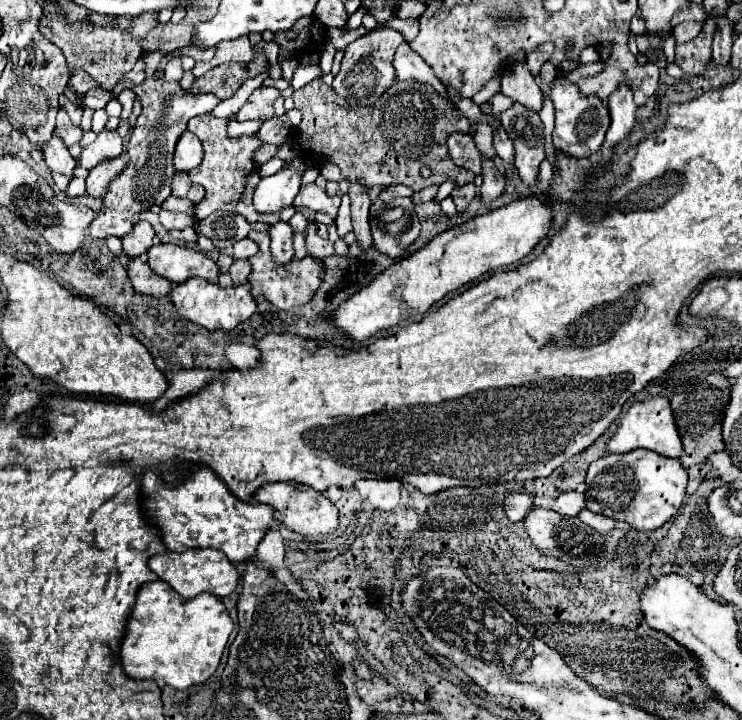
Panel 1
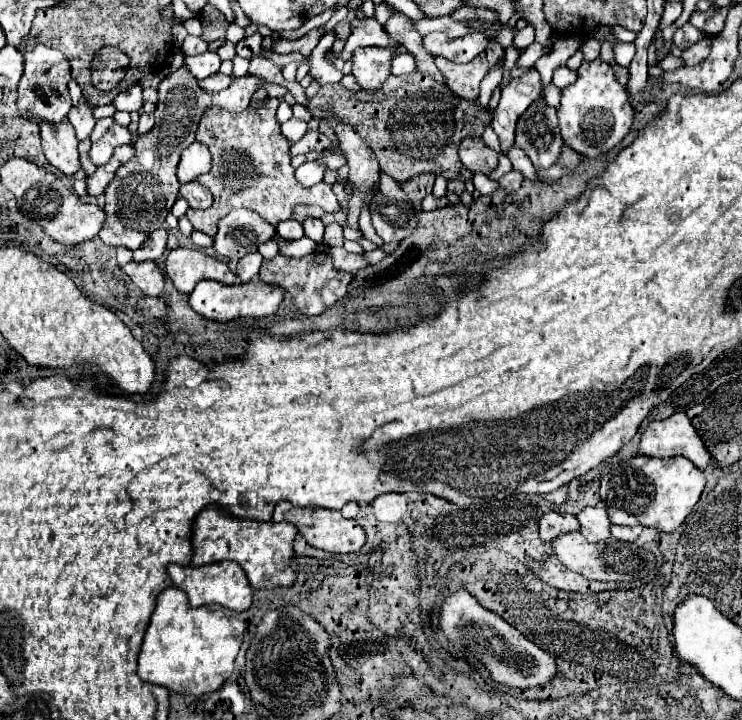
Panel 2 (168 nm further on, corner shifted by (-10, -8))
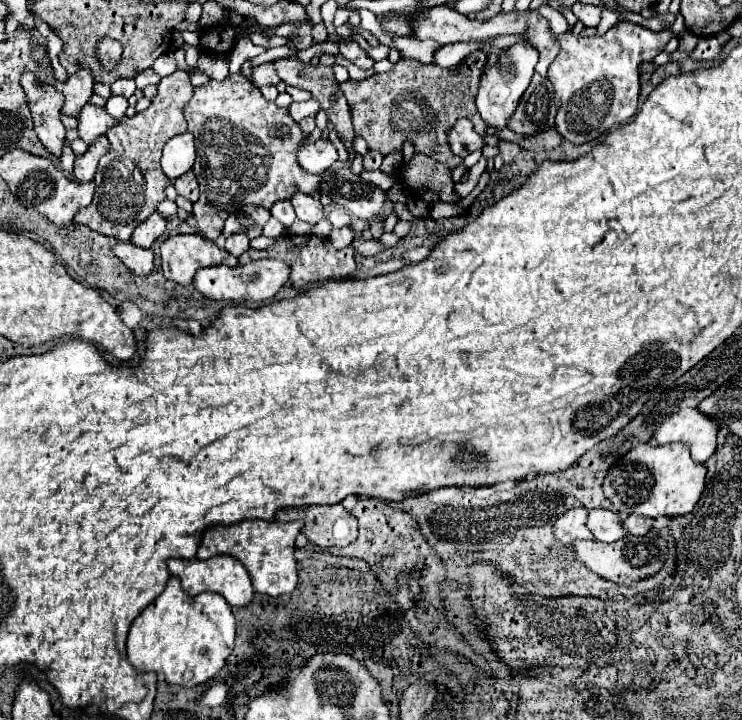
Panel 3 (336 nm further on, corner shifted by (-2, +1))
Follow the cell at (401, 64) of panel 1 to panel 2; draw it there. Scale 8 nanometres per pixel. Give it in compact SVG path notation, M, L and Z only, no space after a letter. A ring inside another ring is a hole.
M400 53L394 57L394 61L392 61L392 73L394 75L408 75L412 71L416 71L416 63L414 63L412 53Z

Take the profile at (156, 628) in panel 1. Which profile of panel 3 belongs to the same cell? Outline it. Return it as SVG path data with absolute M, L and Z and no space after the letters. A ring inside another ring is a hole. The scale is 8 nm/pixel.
M170 576L166 590L142 610L142 614L132 622L132 628L128 632L128 658L134 668L144 672L156 672L164 674L168 684L178 684L184 688L202 684L216 676L216 672L224 666L228 654L234 648L234 632L236 632L236 620L228 606L228 602L216 594L216 592L203 592L197 596L188 596L180 588L180 580L176 576Z

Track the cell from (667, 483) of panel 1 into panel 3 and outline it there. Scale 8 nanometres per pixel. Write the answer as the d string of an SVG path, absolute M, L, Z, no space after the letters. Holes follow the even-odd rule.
M638 444L616 466L610 468L608 476L604 478L602 488L604 488L606 498L614 504L614 508L618 508L618 512L626 512L626 514L636 512L640 516L658 518L658 516L688 514L700 500L700 496L704 492L704 484L706 484L706 466L692 460L688 446L684 446L684 444L658 444L658 446Z

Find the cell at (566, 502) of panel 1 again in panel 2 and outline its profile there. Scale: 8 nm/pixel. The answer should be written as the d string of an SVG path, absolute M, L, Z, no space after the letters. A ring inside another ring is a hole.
M602 505L584 507L584 511L580 511L580 515L576 515L576 519L580 521L580 531L588 541L604 541L604 539L612 537L608 531L610 519Z

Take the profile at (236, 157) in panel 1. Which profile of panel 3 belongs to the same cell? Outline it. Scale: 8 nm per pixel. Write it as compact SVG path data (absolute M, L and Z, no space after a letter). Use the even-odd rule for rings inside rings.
M230 74L222 82L210 80L194 88L192 100L184 106L184 118L196 142L196 162L192 170L200 184L200 198L194 204L194 216L200 234L208 240L216 240L222 234L228 214L240 210L246 204L270 208L272 202L288 200L294 192L316 194L316 190L320 188L322 178L304 172L296 160L300 144L308 138L308 134L302 132L298 122L294 122L288 108L278 108L274 102L266 100L262 92L252 86L252 82L242 74Z

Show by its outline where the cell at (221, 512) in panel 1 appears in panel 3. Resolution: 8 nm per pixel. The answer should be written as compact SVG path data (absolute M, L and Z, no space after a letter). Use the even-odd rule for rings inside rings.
M244 520L230 526L214 526L204 532L196 558L208 560L212 556L228 554L238 558L252 574L254 590L266 596L290 594L298 582L298 566L294 558L294 540L300 534L304 522L266 522L266 520Z

